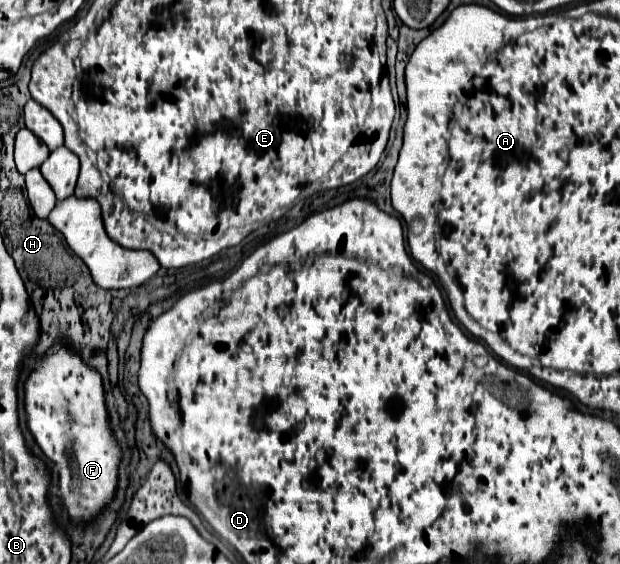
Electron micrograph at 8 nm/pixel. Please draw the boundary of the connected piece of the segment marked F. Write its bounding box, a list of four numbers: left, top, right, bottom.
[24,344,122,522]

